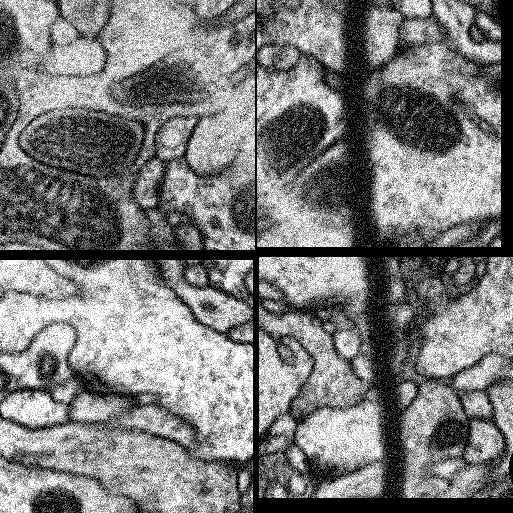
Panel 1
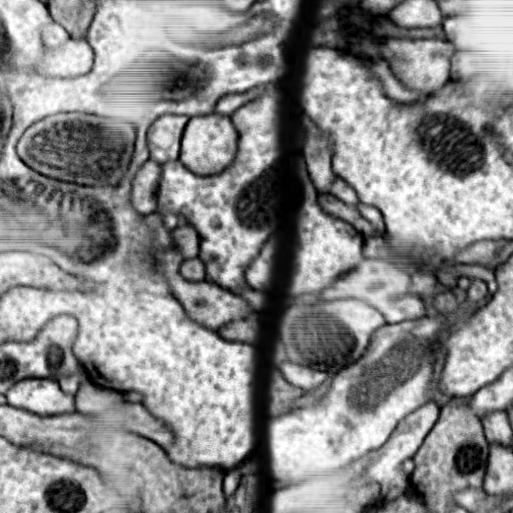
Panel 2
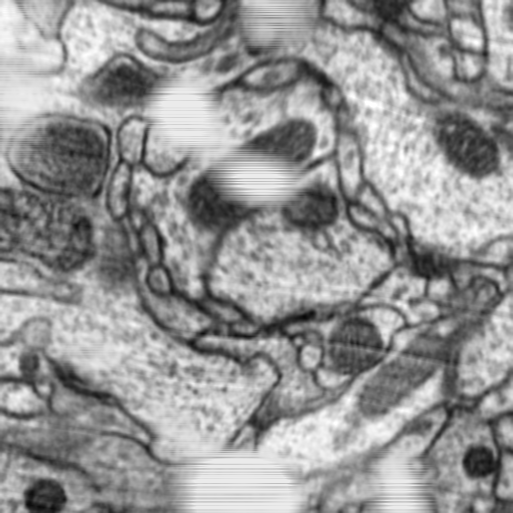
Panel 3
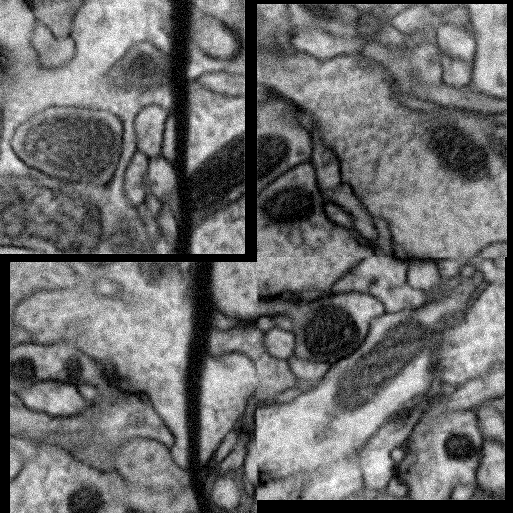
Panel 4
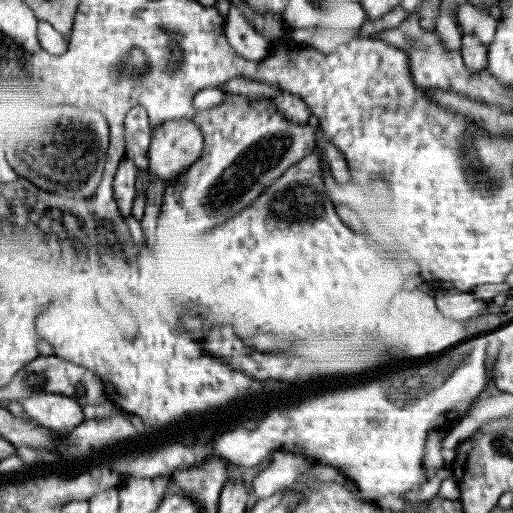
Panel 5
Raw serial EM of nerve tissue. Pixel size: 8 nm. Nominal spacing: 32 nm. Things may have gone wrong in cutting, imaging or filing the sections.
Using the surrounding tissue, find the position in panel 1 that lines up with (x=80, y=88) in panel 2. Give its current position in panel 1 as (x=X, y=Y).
(x=90, y=86)

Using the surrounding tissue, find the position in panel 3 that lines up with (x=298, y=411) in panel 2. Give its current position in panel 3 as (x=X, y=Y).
(x=316, y=410)

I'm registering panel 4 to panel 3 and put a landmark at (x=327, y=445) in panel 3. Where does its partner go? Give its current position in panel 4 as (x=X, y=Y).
(x=308, y=440)

